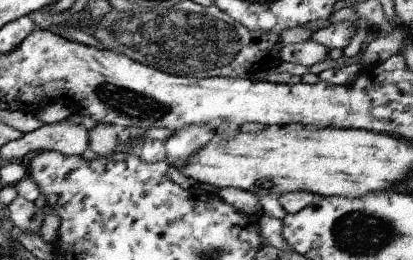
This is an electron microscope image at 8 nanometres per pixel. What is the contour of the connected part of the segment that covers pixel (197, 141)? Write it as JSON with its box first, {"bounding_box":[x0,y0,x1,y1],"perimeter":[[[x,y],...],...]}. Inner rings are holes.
{"bounding_box":[163,125,215,169],"perimeter":[[[187,125],[187,127],[174,130],[163,142],[164,162],[173,169],[185,165],[189,157],[197,149],[205,147],[214,134],[215,130],[207,125]]]}

